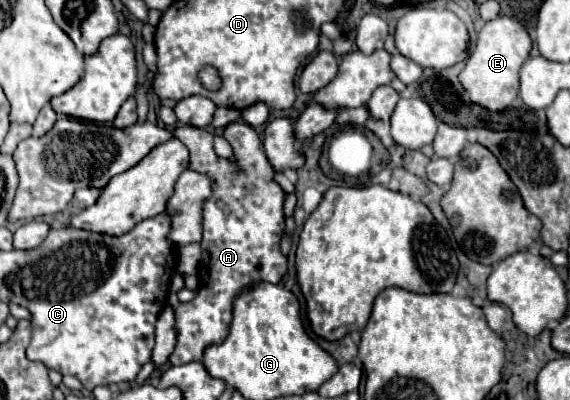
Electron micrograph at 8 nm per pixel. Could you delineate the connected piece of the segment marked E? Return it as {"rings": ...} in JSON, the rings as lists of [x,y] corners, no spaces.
{"rings":[[[496,17],[488,21],[476,39],[476,49],[466,61],[460,73],[460,83],[464,87],[461,99],[464,103],[482,105],[490,111],[502,111],[518,97],[518,71],[528,59],[532,41],[522,23],[510,17]]]}

